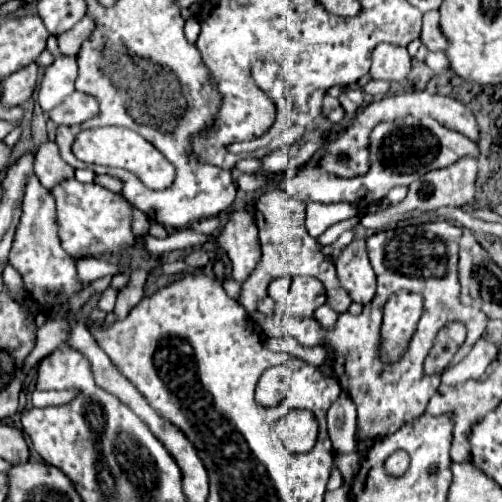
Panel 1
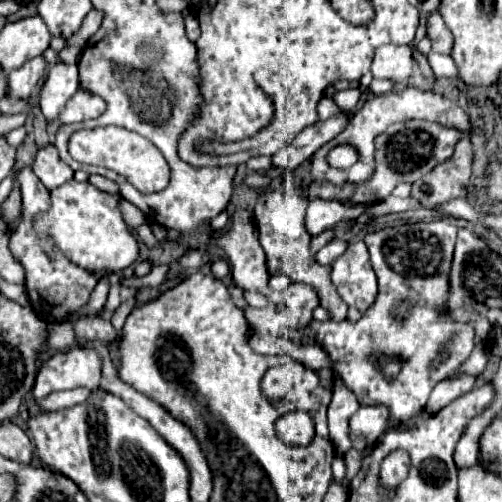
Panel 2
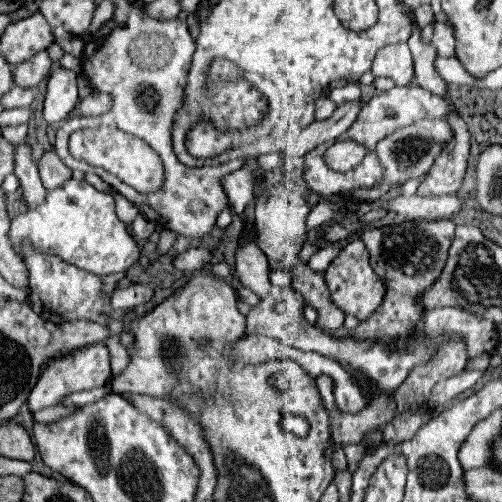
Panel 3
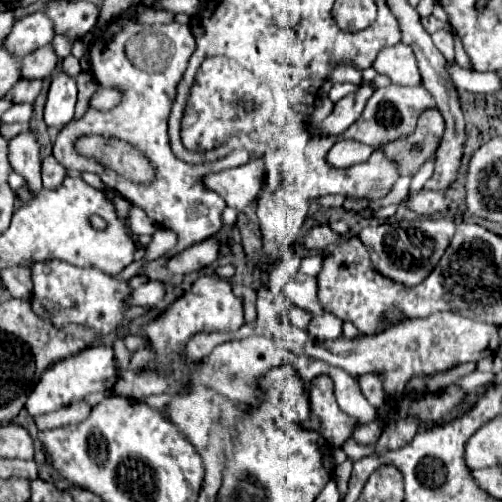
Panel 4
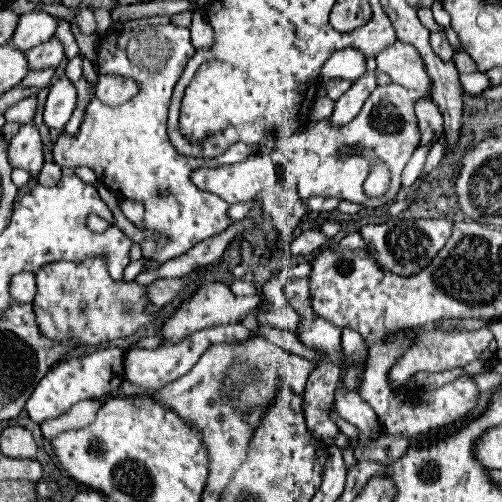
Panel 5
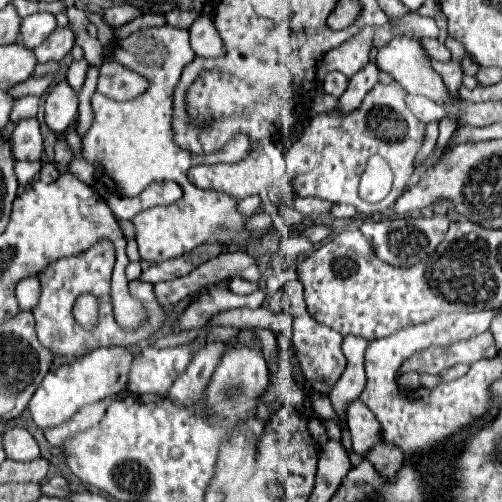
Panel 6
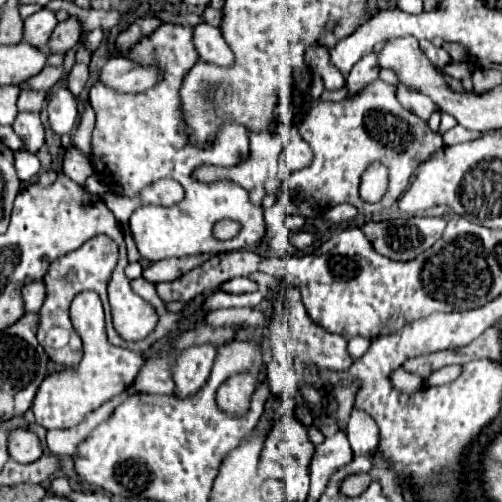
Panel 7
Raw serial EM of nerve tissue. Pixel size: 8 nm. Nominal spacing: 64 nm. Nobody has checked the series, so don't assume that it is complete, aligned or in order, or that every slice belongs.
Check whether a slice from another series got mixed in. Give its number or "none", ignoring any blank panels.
none

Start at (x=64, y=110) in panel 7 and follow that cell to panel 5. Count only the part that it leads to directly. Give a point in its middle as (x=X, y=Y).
(x=61, y=100)

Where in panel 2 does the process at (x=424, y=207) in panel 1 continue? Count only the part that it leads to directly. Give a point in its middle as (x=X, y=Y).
(x=448, y=181)

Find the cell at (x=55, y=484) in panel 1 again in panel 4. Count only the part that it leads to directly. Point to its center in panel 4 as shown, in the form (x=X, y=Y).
(x=76, y=501)

